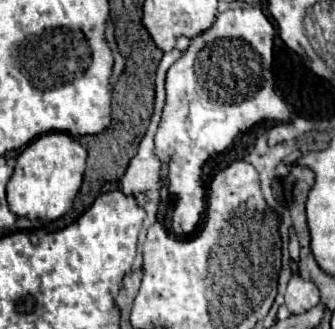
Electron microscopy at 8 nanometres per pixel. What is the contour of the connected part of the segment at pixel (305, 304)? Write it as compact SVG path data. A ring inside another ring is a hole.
M299 269L293 271L289 287L285 291L285 305L291 313L305 313L319 303L319 289L313 281L307 281L299 275Z

